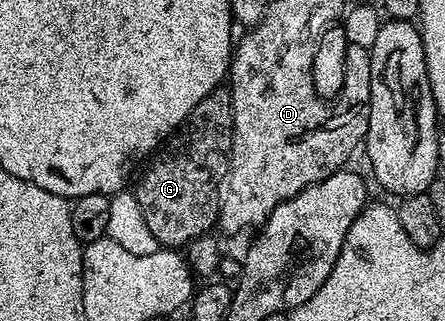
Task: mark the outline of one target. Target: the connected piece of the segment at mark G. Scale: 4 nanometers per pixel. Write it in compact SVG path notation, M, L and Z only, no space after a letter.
M228 86L216 87L182 121L180 127L161 144L159 150L148 160L149 168L141 175L135 186L143 221L155 236L155 241L165 249L181 249L193 239L210 234L217 223L219 184L229 170L229 152L233 150L233 92Z

